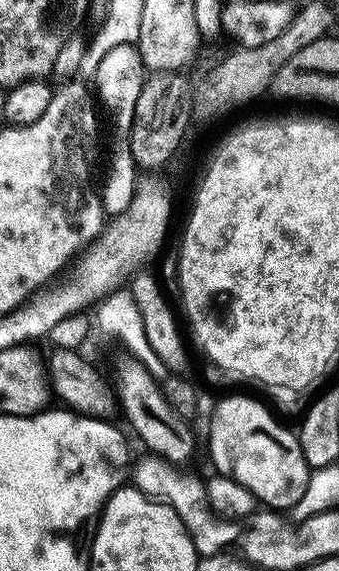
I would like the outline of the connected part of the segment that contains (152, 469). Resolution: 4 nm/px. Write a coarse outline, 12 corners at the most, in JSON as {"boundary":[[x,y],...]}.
{"boundary":[[146,455],[134,488],[165,501],[200,554],[216,552],[220,518],[202,480]]}

